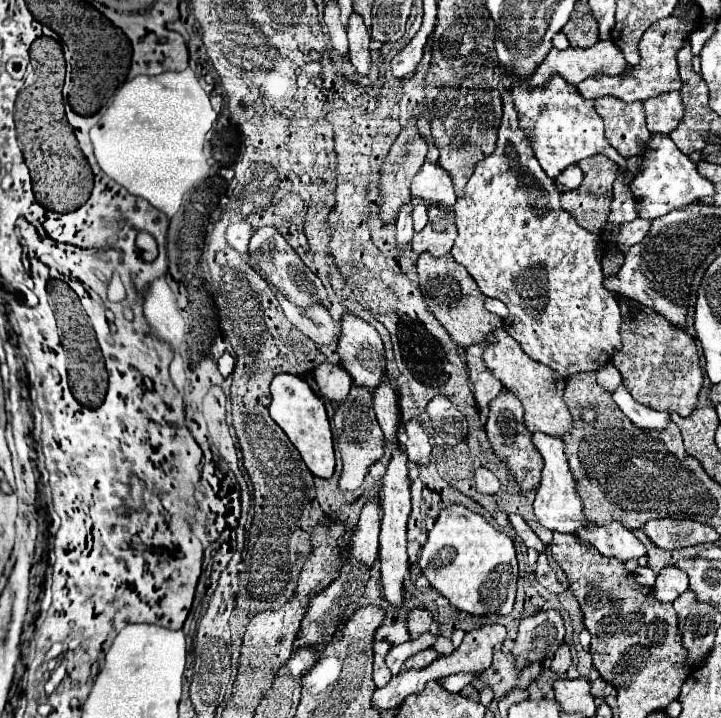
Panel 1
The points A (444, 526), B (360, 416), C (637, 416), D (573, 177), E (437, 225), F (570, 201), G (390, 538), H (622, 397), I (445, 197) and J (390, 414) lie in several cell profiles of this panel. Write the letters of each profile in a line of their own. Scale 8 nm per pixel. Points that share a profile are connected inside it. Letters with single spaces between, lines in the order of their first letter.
A
B
C H
D
E
F
G
I
J

